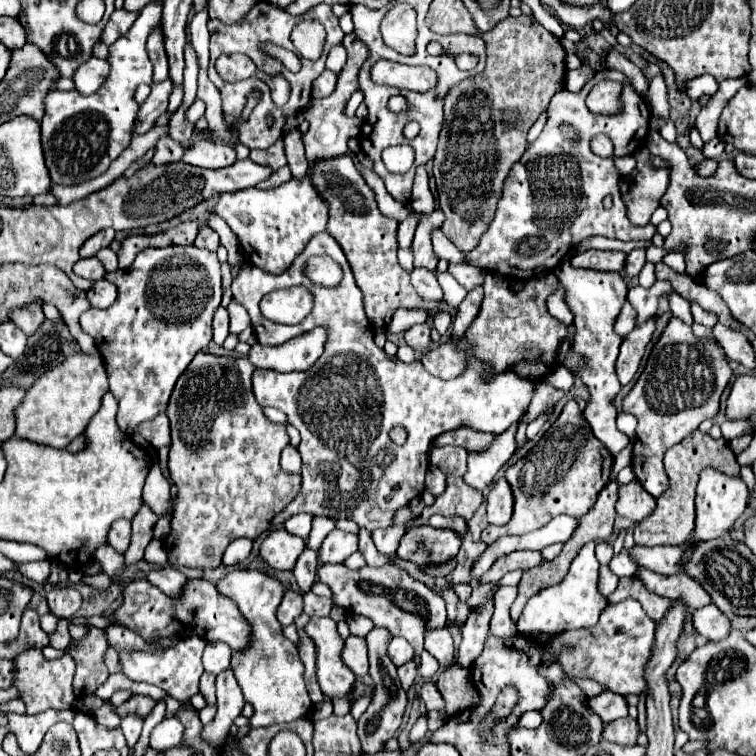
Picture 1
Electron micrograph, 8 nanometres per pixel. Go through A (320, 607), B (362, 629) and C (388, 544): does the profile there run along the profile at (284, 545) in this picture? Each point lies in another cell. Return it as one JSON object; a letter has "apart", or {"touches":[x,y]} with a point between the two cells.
{"A":"apart","B":"apart","C":"apart"}

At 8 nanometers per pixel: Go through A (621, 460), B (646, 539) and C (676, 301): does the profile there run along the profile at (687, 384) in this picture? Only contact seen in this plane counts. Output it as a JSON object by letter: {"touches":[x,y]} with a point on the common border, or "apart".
{"A":{"touches":[631,454]},"B":{"touches":[663,462]},"C":{"touches":[682,321]}}

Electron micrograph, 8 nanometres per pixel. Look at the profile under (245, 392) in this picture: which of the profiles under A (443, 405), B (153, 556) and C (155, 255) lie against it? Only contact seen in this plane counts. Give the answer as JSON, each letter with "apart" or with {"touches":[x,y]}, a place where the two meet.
{"A":{"touches":[289,502]},"B":{"touches":[165,551]},"C":{"touches":[179,377]}}

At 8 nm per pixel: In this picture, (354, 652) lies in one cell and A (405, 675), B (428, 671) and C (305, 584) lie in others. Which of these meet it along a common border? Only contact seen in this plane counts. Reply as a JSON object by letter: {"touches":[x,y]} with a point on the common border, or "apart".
{"A":"apart","B":"apart","C":"apart"}

